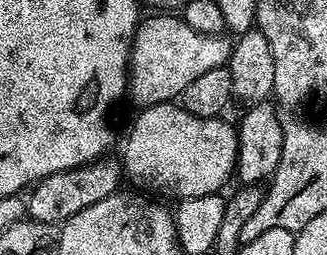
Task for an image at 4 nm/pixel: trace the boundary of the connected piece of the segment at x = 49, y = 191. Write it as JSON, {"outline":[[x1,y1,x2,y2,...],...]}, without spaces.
{"outline":[[98,159,92,165,80,165,77,169,68,169,55,175,47,175,36,182,27,193,28,220,39,223,51,223,60,226,71,220,79,211,91,207,107,199,107,195,118,192,122,188,123,170,120,160]]}

